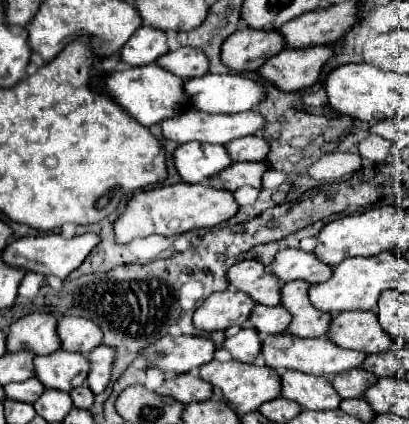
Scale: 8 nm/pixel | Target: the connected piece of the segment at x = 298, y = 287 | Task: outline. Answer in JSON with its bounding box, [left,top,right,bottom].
[282,279,332,337]

